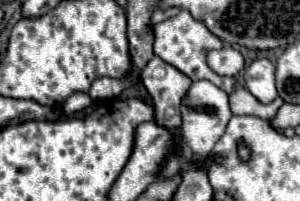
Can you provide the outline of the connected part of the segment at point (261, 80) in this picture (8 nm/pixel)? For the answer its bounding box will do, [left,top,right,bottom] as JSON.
[245,59,277,103]

